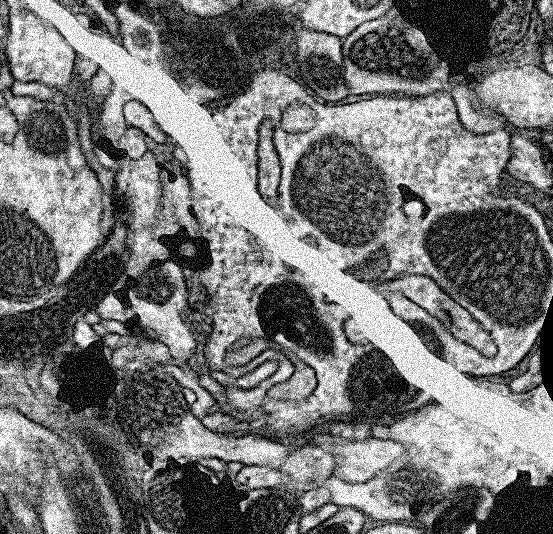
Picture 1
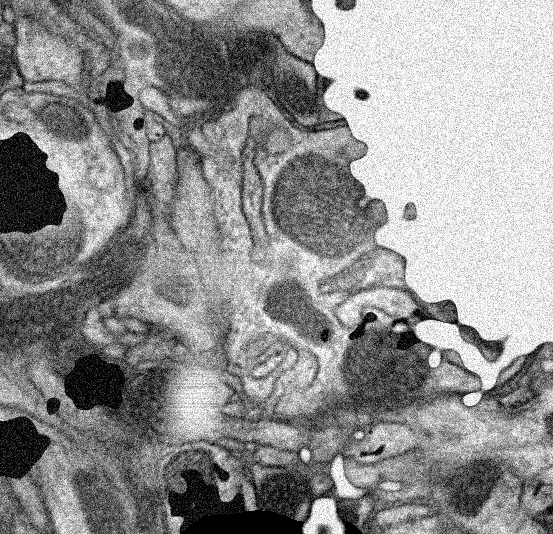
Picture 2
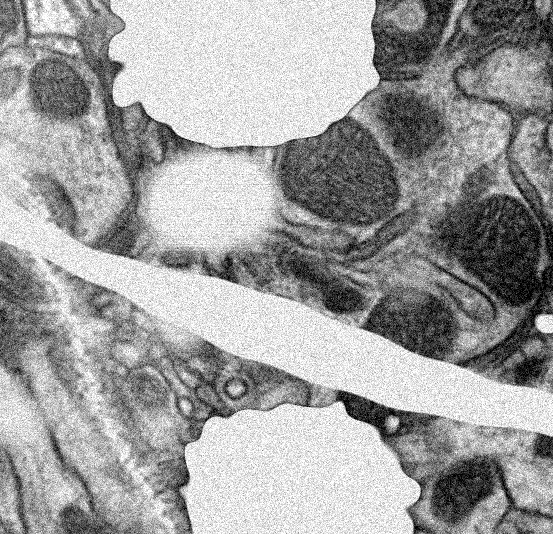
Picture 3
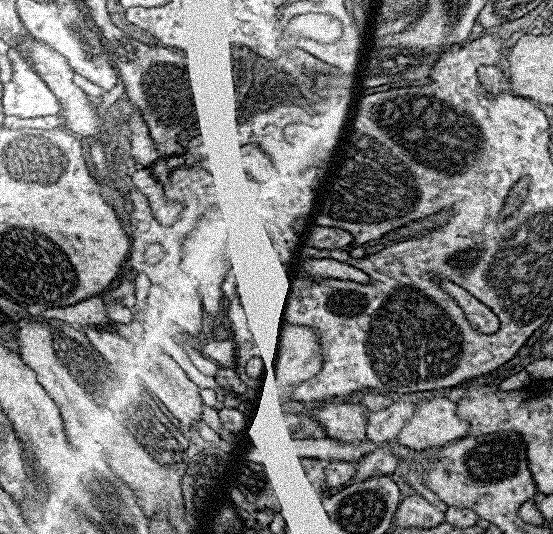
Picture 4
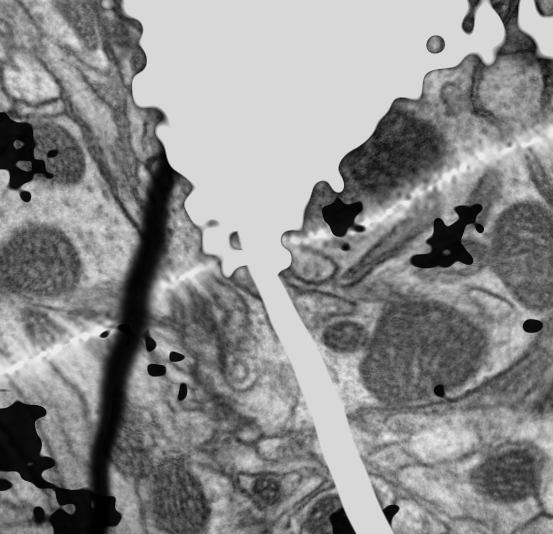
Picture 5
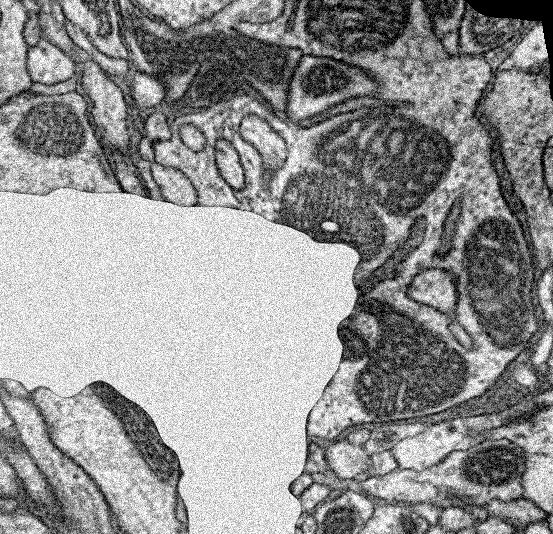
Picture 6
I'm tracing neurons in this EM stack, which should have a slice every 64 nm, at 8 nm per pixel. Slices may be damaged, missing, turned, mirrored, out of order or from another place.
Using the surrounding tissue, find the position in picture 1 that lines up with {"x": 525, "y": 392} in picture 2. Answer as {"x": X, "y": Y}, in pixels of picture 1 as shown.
{"x": 535, "y": 375}

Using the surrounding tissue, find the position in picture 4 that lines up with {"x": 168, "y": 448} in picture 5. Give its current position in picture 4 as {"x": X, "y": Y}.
{"x": 206, "y": 446}

